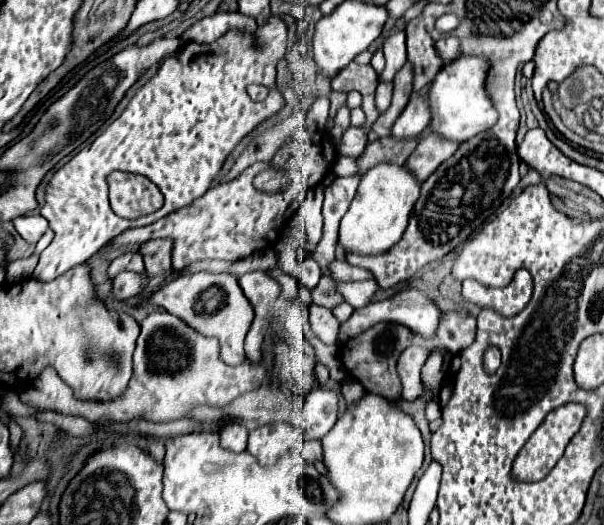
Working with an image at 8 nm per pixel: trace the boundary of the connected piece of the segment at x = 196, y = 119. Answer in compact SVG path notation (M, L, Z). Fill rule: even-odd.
M270 17L268 27L272 25L284 27L284 33L270 31L266 25L258 27L256 35L230 31L214 43L212 53L196 53L200 45L192 43L178 57L166 59L158 73L138 89L126 111L90 147L82 149L54 175L54 197L46 197L40 215L50 221L56 237L42 251L40 263L32 273L34 279L52 281L60 277L68 269L88 261L126 229L150 225L190 205L210 189L212 179L238 141L284 105L276 89L276 61L286 55L290 35L286 23L278 17ZM250 83L268 83L268 97L254 103L244 91ZM112 171L144 175L160 189L164 205L136 221L116 217L108 203L106 181Z

